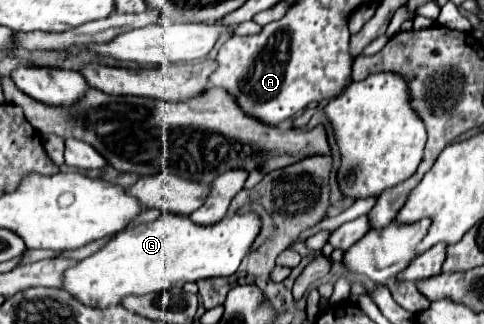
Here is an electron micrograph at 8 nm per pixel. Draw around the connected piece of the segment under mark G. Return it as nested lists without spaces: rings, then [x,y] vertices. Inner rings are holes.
[[[162,214],[156,222],[140,224],[138,228],[128,228],[116,234],[108,244],[104,244],[92,256],[76,262],[62,274],[62,288],[88,308],[110,308],[120,306],[126,296],[146,296],[148,292],[164,292],[174,286],[184,286],[184,282],[196,282],[200,278],[230,276],[238,270],[242,258],[250,250],[256,234],[260,230],[260,220],[256,214],[236,214],[224,218],[212,226],[194,224],[190,218],[180,218],[172,214]]]

